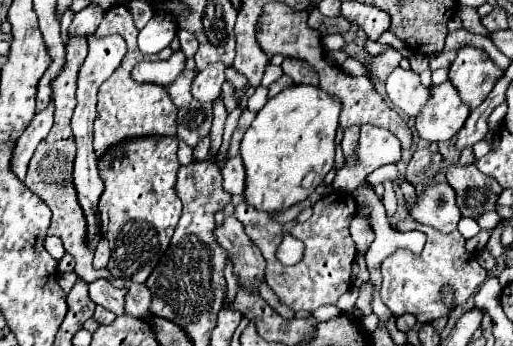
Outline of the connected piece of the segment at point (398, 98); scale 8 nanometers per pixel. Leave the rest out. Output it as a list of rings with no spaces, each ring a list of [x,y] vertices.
[[[400,67],[386,79],[386,93],[392,105],[408,117],[416,117],[418,109],[426,103],[426,97],[430,97],[430,89],[422,87],[420,77],[414,71],[404,71]]]

